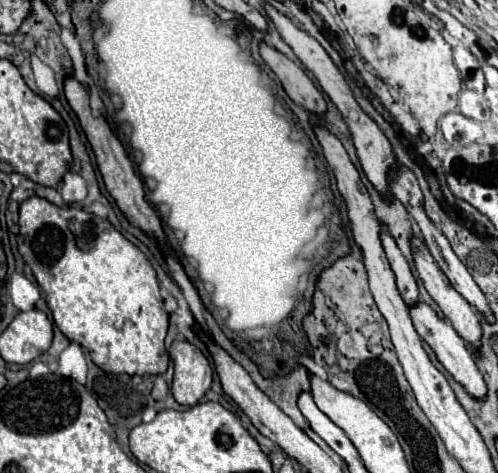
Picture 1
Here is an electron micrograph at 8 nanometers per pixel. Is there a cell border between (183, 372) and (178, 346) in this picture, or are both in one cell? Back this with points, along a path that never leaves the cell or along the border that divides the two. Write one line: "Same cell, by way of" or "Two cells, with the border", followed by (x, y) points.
Same cell, by way of (180, 359)

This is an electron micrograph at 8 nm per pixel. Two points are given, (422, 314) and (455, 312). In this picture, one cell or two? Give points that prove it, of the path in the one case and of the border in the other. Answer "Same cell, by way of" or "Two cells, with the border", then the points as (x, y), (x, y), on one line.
Two cells, with the border (445, 319), (451, 323), (454, 330), (460, 335), (460, 338), (466, 342), (467, 347), (473, 351)

